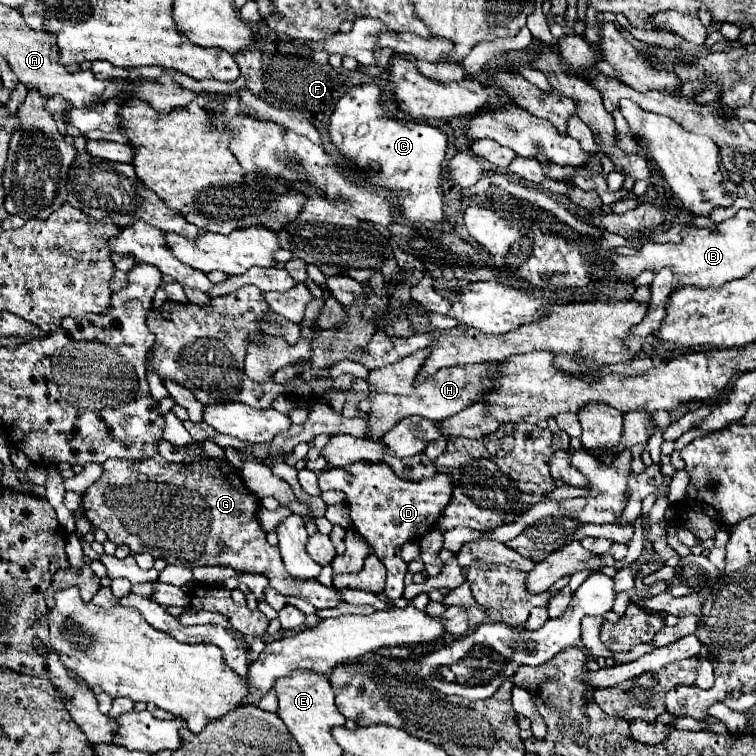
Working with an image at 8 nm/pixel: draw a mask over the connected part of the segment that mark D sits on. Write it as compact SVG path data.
M356 462L344 468L326 468L318 474L320 490L342 490L348 496L352 524L358 534L372 546L376 558L386 566L386 598L396 600L404 590L404 574L408 572L408 564L400 558L400 546L408 540L420 540L432 526L438 516L444 512L452 498L452 480L448 474L436 474L432 478L420 482L408 482L394 474L390 466L384 462L364 464Z

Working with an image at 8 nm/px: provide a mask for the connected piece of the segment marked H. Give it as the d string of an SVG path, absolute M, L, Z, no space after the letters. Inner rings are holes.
M418 350L400 362L394 362L390 366L372 370L368 374L370 384L370 410L368 410L368 428L372 434L368 434L370 440L380 440L386 430L390 430L396 422L400 422L406 416L422 416L430 420L444 420L452 414L458 414L466 406L474 404L490 386L490 378L486 376L488 370L496 370L498 364L466 364L466 366L452 366L438 370L434 376L428 376L422 384L414 386L416 374L420 370L420 362L426 360L426 350Z

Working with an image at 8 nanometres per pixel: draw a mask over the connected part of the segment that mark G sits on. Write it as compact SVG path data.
M160 456L146 458L142 462L128 460L108 460L102 464L102 476L86 490L82 498L82 512L90 524L104 530L108 538L118 546L126 544L132 554L148 552L154 558L162 558L166 564L198 568L198 566L230 566L240 572L264 574L270 586L284 596L296 596L308 600L314 608L334 608L340 604L336 590L322 586L316 579L292 578L282 564L280 550L266 542L266 534L256 520L256 510L260 508L258 498L244 486L242 478L228 466L226 460L212 460L210 466L202 464L174 464Z

